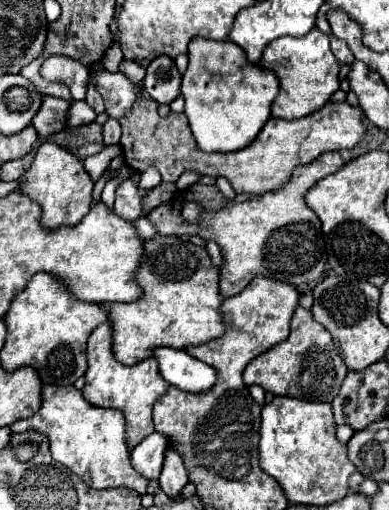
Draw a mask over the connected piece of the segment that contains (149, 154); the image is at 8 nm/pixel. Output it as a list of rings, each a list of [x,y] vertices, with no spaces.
[[[138,85],[138,99],[132,105],[130,117],[122,117],[122,155],[126,165],[134,171],[144,171],[148,167],[156,167],[162,175],[162,181],[176,183],[178,177],[186,171],[194,171],[210,177],[226,177],[236,193],[268,193],[284,187],[288,177],[292,177],[294,169],[300,165],[312,163],[316,157],[328,151],[352,149],[366,135],[364,113],[358,105],[350,105],[346,101],[332,103],[328,101],[322,109],[314,111],[308,117],[286,121],[278,117],[270,117],[256,141],[252,145],[240,149],[240,153],[204,153],[196,147],[188,119],[184,113],[172,113],[168,117],[158,115],[158,103]]]

